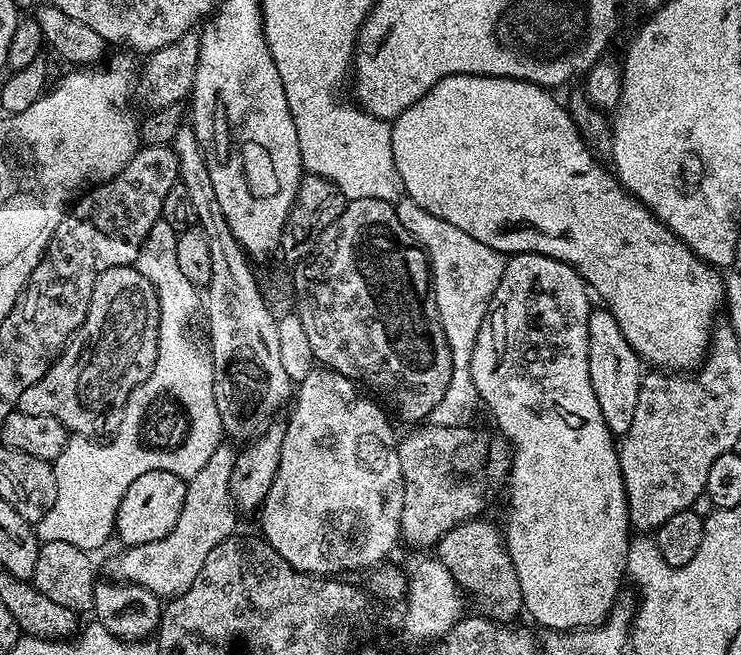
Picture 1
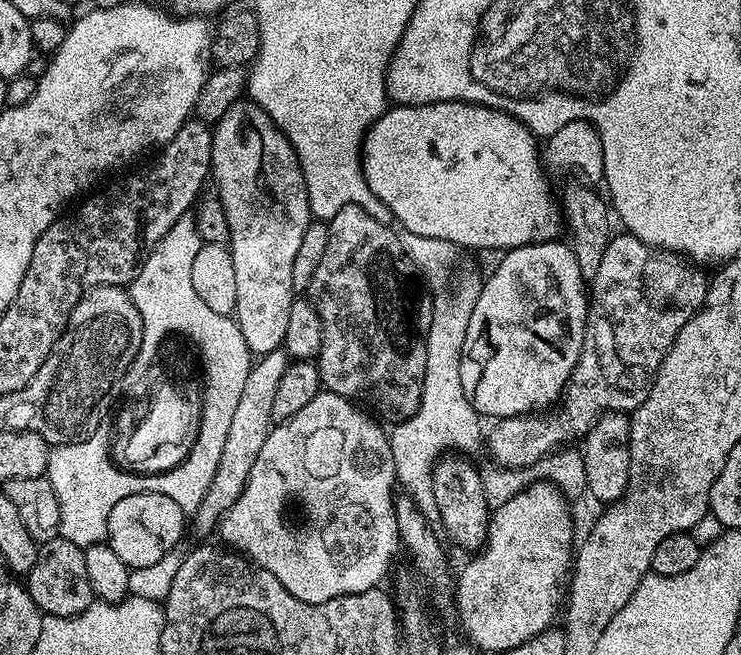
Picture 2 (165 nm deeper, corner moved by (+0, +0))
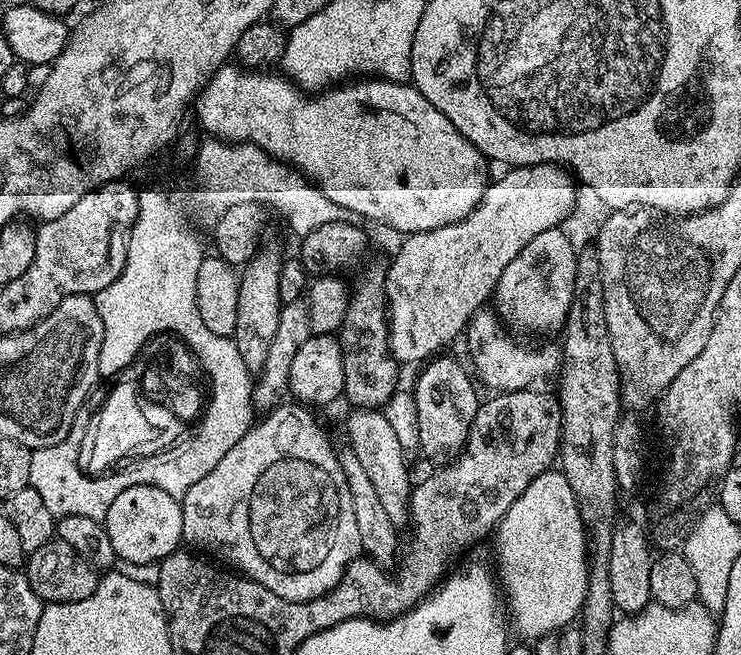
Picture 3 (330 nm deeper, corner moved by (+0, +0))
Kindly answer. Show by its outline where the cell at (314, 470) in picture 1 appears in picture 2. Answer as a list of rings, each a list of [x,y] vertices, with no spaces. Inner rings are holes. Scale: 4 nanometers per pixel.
[[[321,390],[317,396],[310,398],[310,402],[306,402],[306,406],[302,406],[302,410],[298,410],[298,414],[294,414],[289,420],[279,421],[269,432],[266,443],[262,446],[262,451],[254,461],[254,466],[250,469],[250,476],[242,494],[238,494],[236,501],[220,517],[218,533],[220,532],[221,538],[225,540],[221,541],[229,549],[243,554],[253,564],[270,570],[270,574],[274,574],[274,578],[278,578],[278,582],[282,582],[282,586],[286,586],[286,590],[290,590],[290,594],[294,594],[294,598],[302,598],[302,602],[310,602],[311,604],[330,602],[330,598],[338,598],[346,594],[358,594],[377,587],[381,583],[379,580],[388,572],[388,563],[391,562],[396,548],[398,552],[401,547],[396,522],[394,491],[392,492],[392,486],[394,488],[398,481],[394,470],[394,458],[390,450],[390,442],[388,441],[389,433],[383,432],[379,428],[381,425],[367,411],[364,413],[359,412],[359,410],[364,411],[344,396]]]

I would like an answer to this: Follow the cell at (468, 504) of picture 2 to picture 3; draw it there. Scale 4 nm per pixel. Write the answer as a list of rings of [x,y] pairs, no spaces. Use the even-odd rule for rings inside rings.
[[[448,354],[429,359],[419,369],[420,377],[412,392],[412,408],[416,411],[416,440],[420,443],[425,458],[433,460],[433,465],[436,466],[455,460],[462,451],[470,434],[470,422],[474,422],[474,414],[482,403],[481,397],[476,397],[477,385],[469,369],[464,369],[454,357],[444,355]]]

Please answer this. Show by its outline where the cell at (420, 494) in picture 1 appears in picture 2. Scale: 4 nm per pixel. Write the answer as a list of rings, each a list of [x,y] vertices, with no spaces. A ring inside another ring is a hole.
[[[613,235],[609,239],[606,254],[602,254],[602,266],[598,266],[598,274],[594,274],[590,281],[588,321],[582,354],[570,374],[562,399],[547,414],[505,416],[497,419],[489,432],[487,429],[486,452],[488,448],[493,456],[489,457],[499,467],[521,468],[538,462],[543,456],[551,456],[553,452],[579,441],[590,431],[593,422],[606,412],[635,412],[652,387],[652,378],[666,358],[674,338],[678,338],[678,330],[682,330],[682,326],[686,326],[686,322],[690,322],[692,315],[704,305],[710,276],[704,273],[707,271],[699,263],[681,256],[679,252],[654,248],[634,235],[623,235]]]

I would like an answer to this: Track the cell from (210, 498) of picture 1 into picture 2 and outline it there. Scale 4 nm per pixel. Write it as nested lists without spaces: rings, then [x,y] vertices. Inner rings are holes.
[[[283,347],[275,348],[259,357],[253,363],[250,374],[246,374],[246,382],[242,386],[242,394],[236,407],[234,418],[227,433],[226,443],[223,445],[222,458],[218,461],[218,470],[214,470],[214,480],[210,482],[210,488],[206,490],[206,496],[202,498],[202,504],[198,506],[194,523],[200,532],[208,532],[217,527],[220,517],[230,505],[236,501],[238,494],[246,486],[250,476],[250,469],[254,461],[262,451],[269,432],[274,427],[272,410],[274,408],[274,393],[282,374],[286,374],[290,363],[290,357]]]

